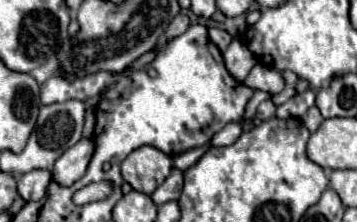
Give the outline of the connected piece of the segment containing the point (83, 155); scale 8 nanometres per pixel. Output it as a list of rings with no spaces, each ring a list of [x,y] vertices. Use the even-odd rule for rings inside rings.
[[[82,138],[78,144],[68,148],[54,164],[52,168],[52,178],[62,184],[70,186],[76,180],[80,180],[92,160],[94,154],[94,140],[92,138]]]

